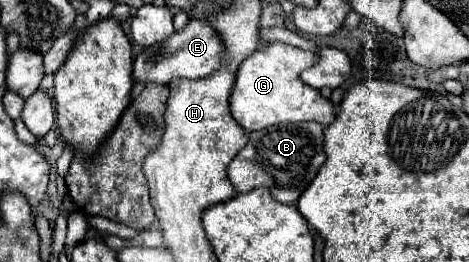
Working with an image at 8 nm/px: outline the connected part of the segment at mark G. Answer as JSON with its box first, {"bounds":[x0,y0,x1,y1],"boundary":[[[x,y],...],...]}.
{"bounds":[230,43,334,131],"boundary":[[[270,43],[258,49],[248,59],[242,61],[236,73],[236,83],[230,93],[230,113],[244,131],[260,131],[270,125],[298,123],[298,121],[318,121],[328,125],[334,121],[334,109],[328,99],[300,81],[300,73],[314,65],[316,55],[302,51],[286,43]]]}

